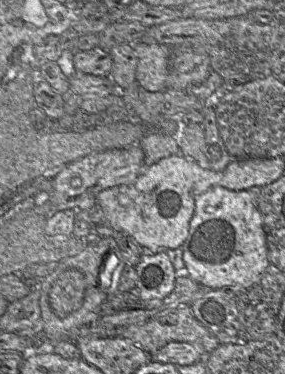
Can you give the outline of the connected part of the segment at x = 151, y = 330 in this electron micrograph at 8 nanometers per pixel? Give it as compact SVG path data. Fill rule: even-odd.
M190 305L179 306L158 318L152 318L144 324L129 326L118 331L118 336L131 340L147 354L156 353L171 341L192 344L201 356L209 355L220 345L216 336L195 318Z

